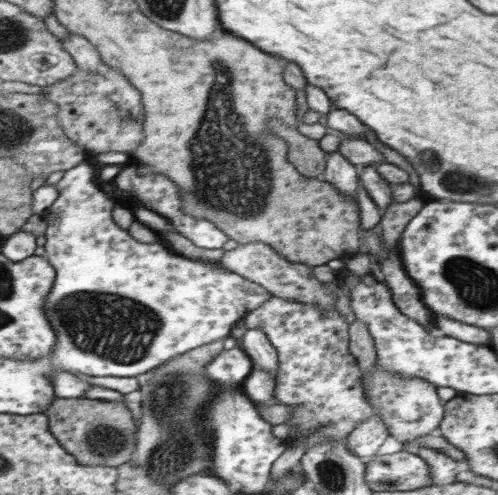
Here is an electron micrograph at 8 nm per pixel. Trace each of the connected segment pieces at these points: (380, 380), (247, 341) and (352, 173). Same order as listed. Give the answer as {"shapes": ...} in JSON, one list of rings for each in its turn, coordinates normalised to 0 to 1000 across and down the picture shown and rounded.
{"shapes":[[[[757,731],[749,735],[745,756],[727,764],[729,792],[737,816],[755,824],[765,851],[773,855],[779,877],[807,897],[876,875],[894,836],[894,818],[882,808],[876,782],[841,764],[809,764],[791,754],[773,754]]],[[[492,663],[478,697],[500,713],[512,745],[552,764],[558,752],[554,707],[524,667]]],[[[679,305],[655,309],[655,339],[647,360],[685,392],[713,398],[721,376],[719,347],[721,339],[697,327]]]]}

